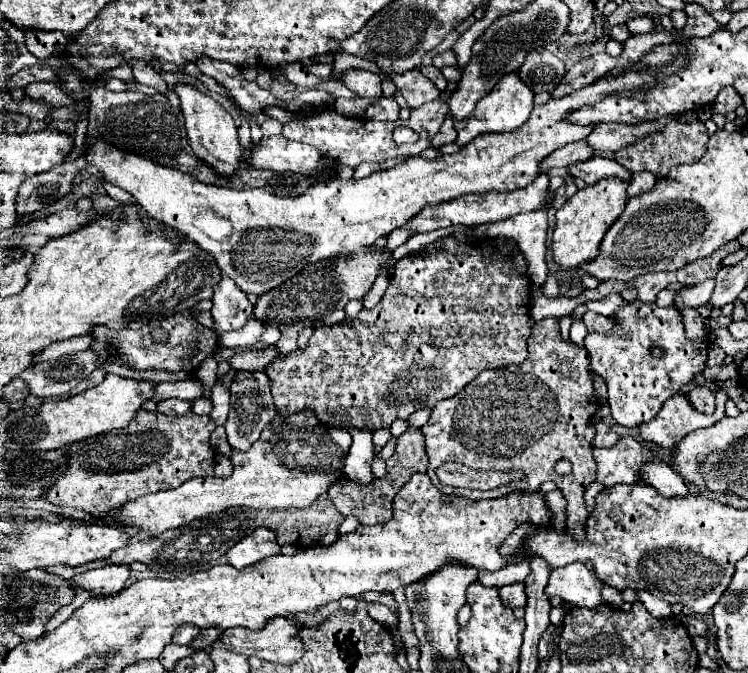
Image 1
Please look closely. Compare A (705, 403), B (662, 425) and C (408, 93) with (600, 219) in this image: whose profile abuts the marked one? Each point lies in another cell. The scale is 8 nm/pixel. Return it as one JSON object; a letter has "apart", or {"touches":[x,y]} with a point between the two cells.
{"A":"apart","B":"apart","C":"apart"}

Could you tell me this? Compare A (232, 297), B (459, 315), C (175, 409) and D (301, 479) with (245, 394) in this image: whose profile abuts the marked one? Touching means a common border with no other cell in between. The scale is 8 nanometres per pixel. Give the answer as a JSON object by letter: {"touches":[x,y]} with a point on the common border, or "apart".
{"A":"apart","B":{"touches":[271,390]},"C":"apart","D":{"touches":[258,438]}}

